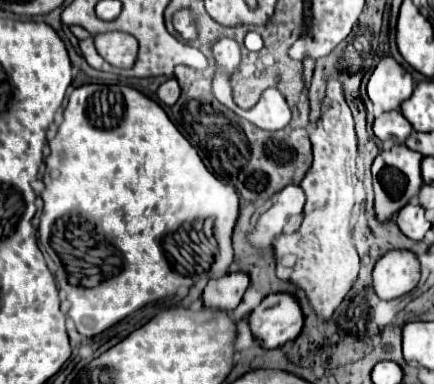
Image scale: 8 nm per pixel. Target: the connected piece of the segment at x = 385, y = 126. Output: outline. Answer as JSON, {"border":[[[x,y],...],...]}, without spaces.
{"border":[[[394,112],[394,114],[382,114],[374,120],[374,126],[372,126],[376,138],[380,138],[382,142],[394,138],[396,142],[406,142],[406,138],[412,134],[412,124],[400,114],[400,112]]]}

